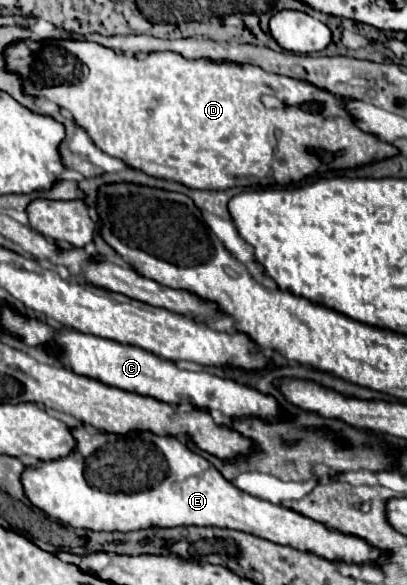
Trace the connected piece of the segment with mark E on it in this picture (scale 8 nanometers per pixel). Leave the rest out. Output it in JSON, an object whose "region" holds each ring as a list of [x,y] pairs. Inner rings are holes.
{"region":[[[73,430],[73,436],[77,438],[79,444],[67,458],[61,458],[55,462],[39,462],[37,466],[27,468],[21,476],[27,498],[37,508],[61,520],[67,526],[105,530],[105,532],[133,532],[133,530],[143,530],[153,526],[159,526],[159,528],[217,526],[217,528],[233,528],[233,530],[249,532],[259,538],[277,542],[283,546],[291,546],[301,552],[311,552],[331,562],[345,562],[351,566],[377,566],[377,560],[383,556],[383,550],[371,546],[367,540],[359,536],[343,534],[299,512],[293,512],[285,506],[271,504],[267,500],[241,492],[237,486],[227,482],[203,456],[189,450],[185,442],[177,438],[153,436],[151,432],[137,432],[127,436],[117,436],[117,434],[91,436],[85,430]]]}

